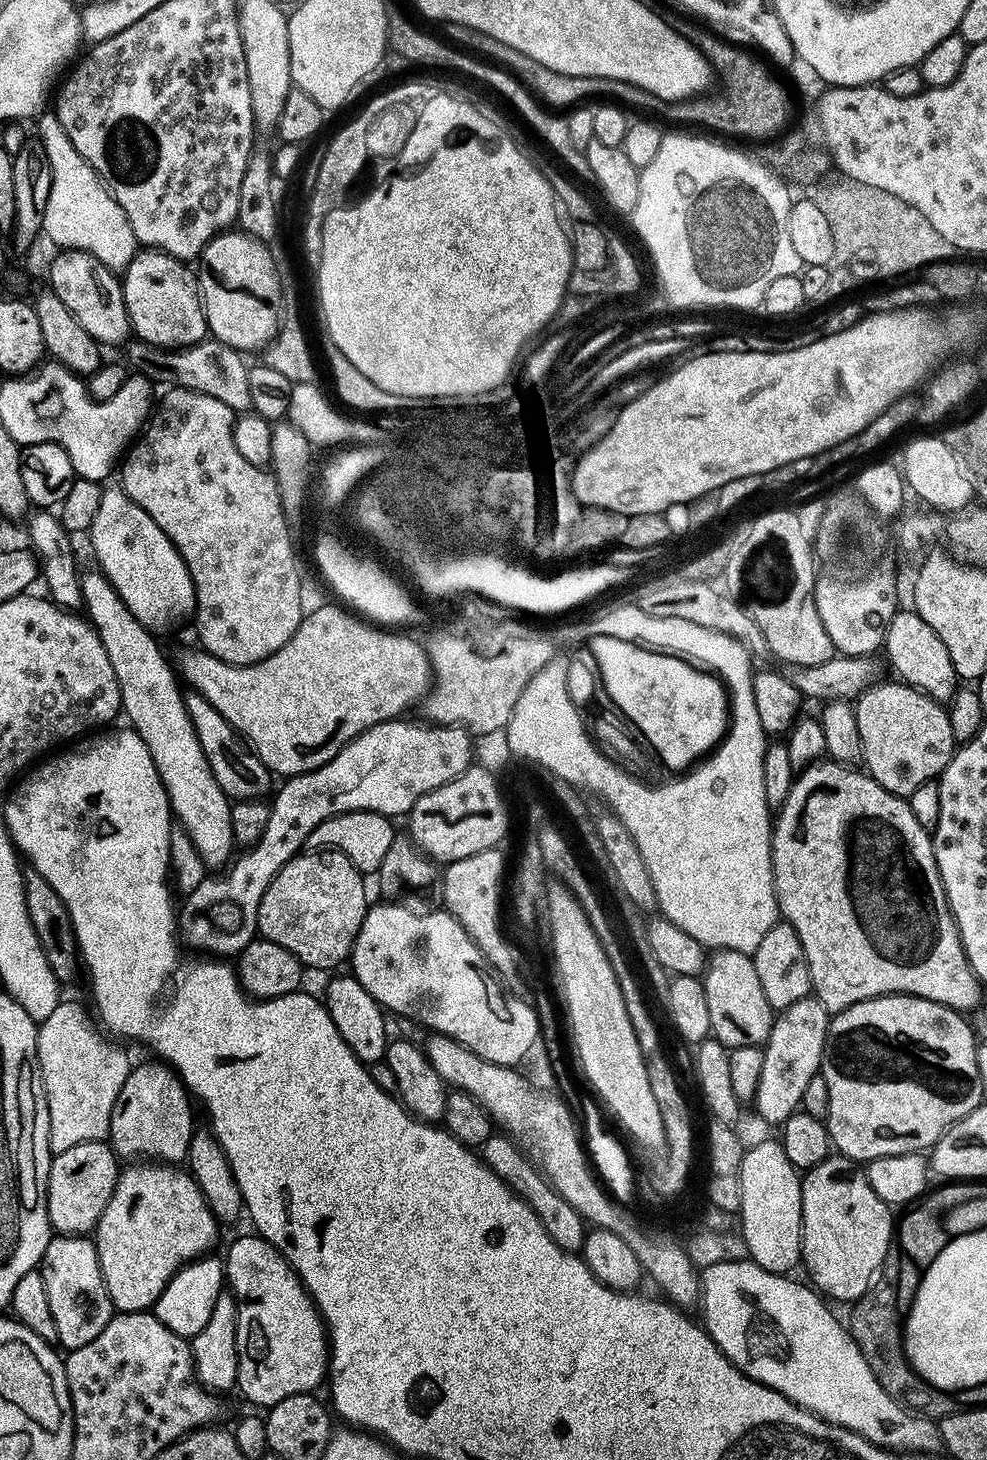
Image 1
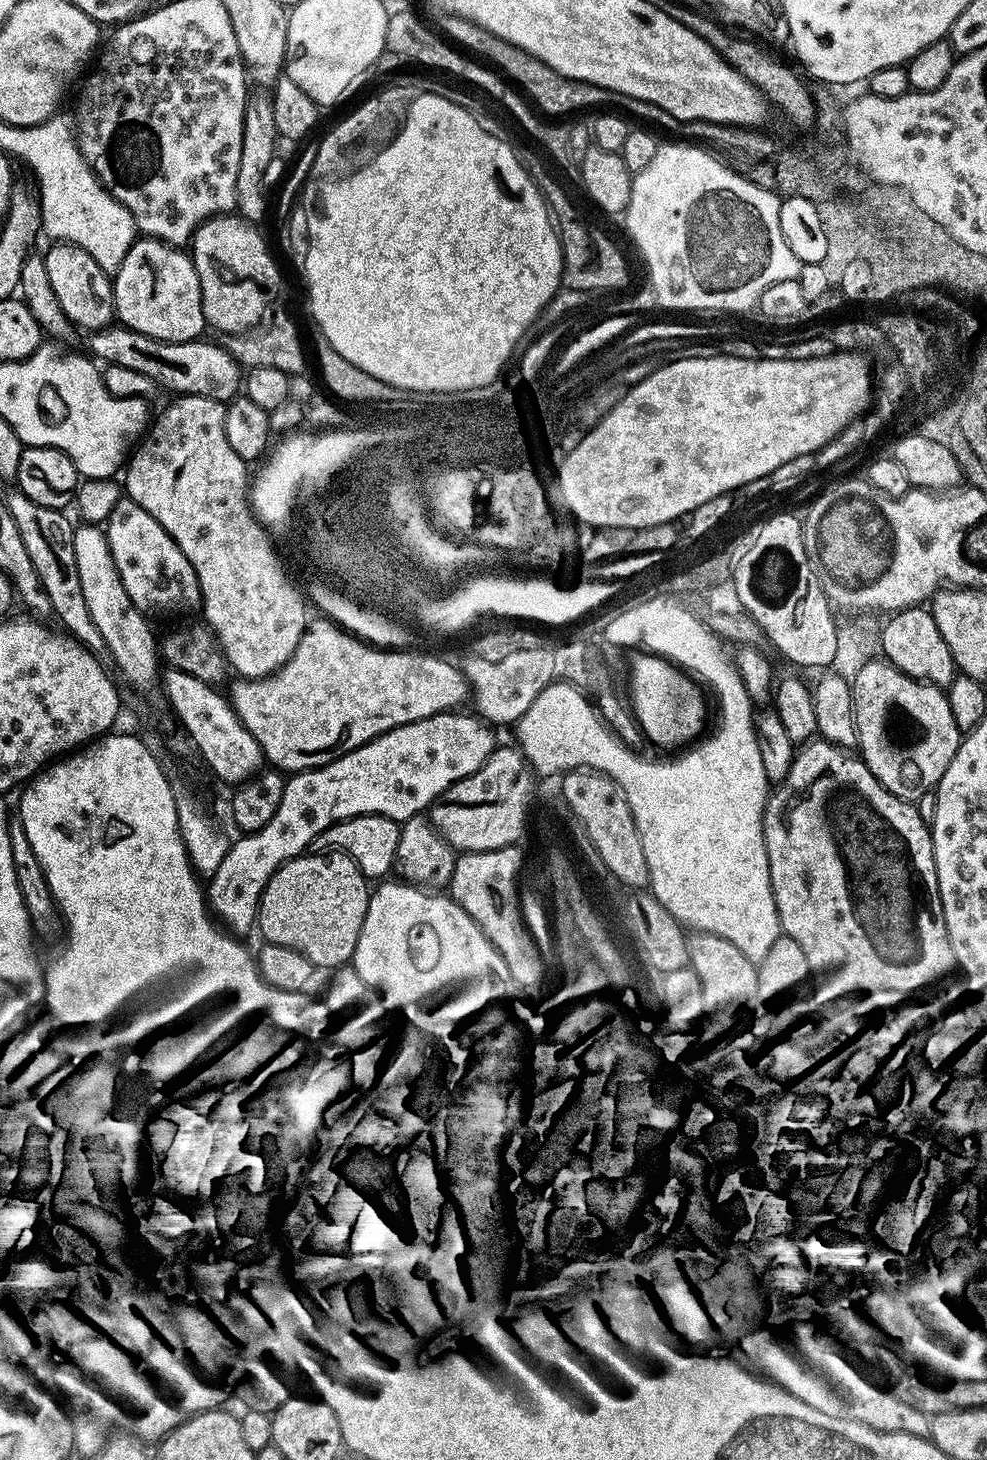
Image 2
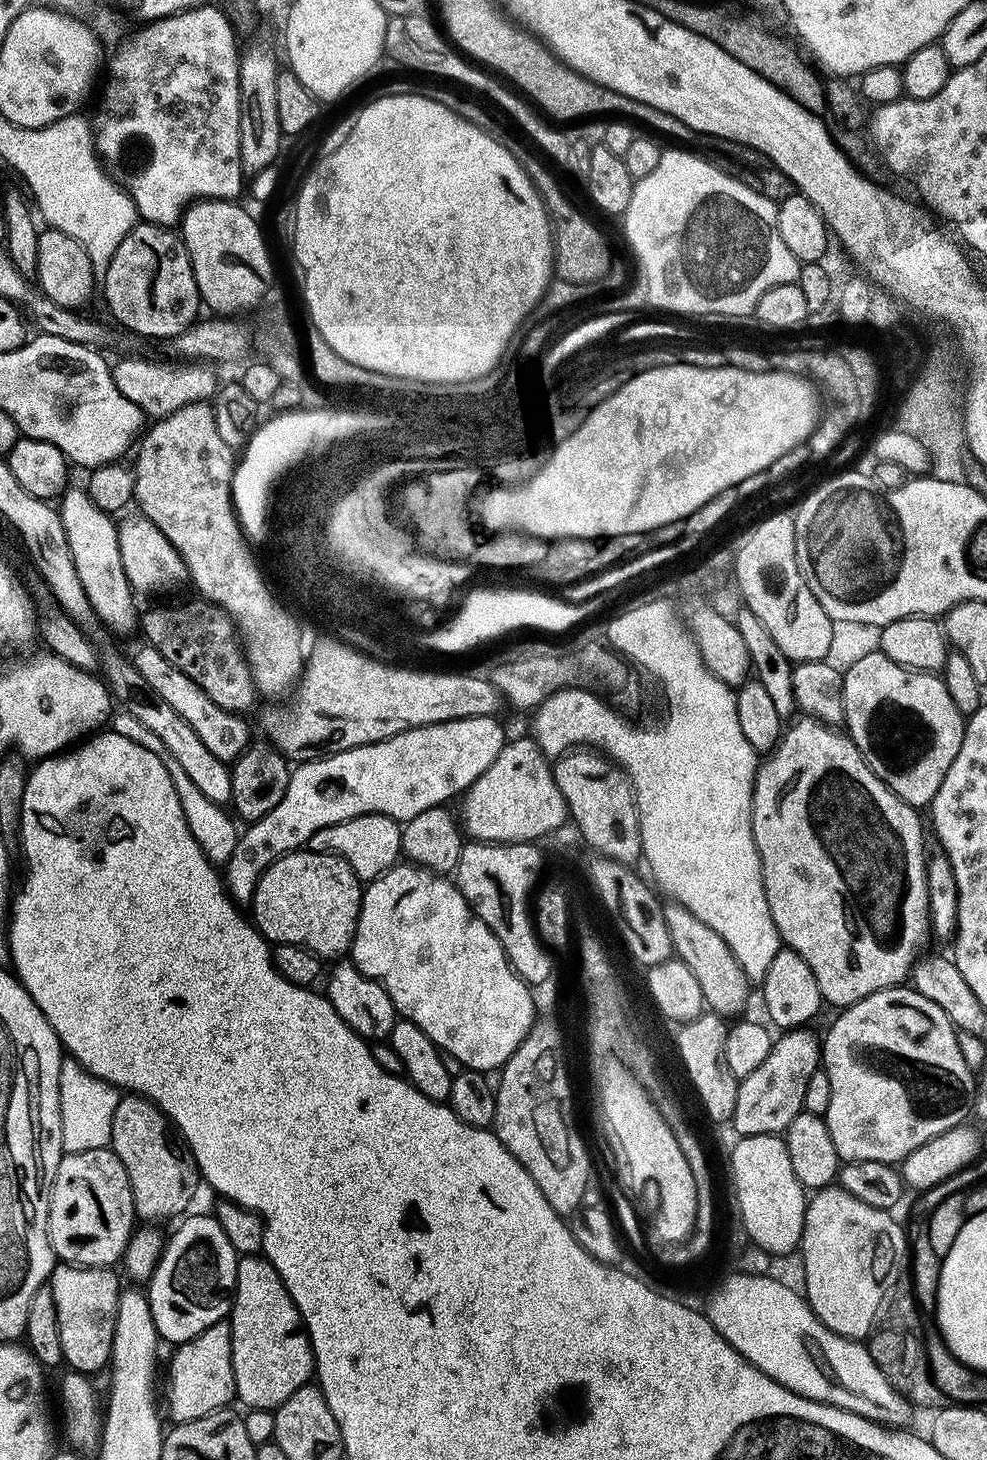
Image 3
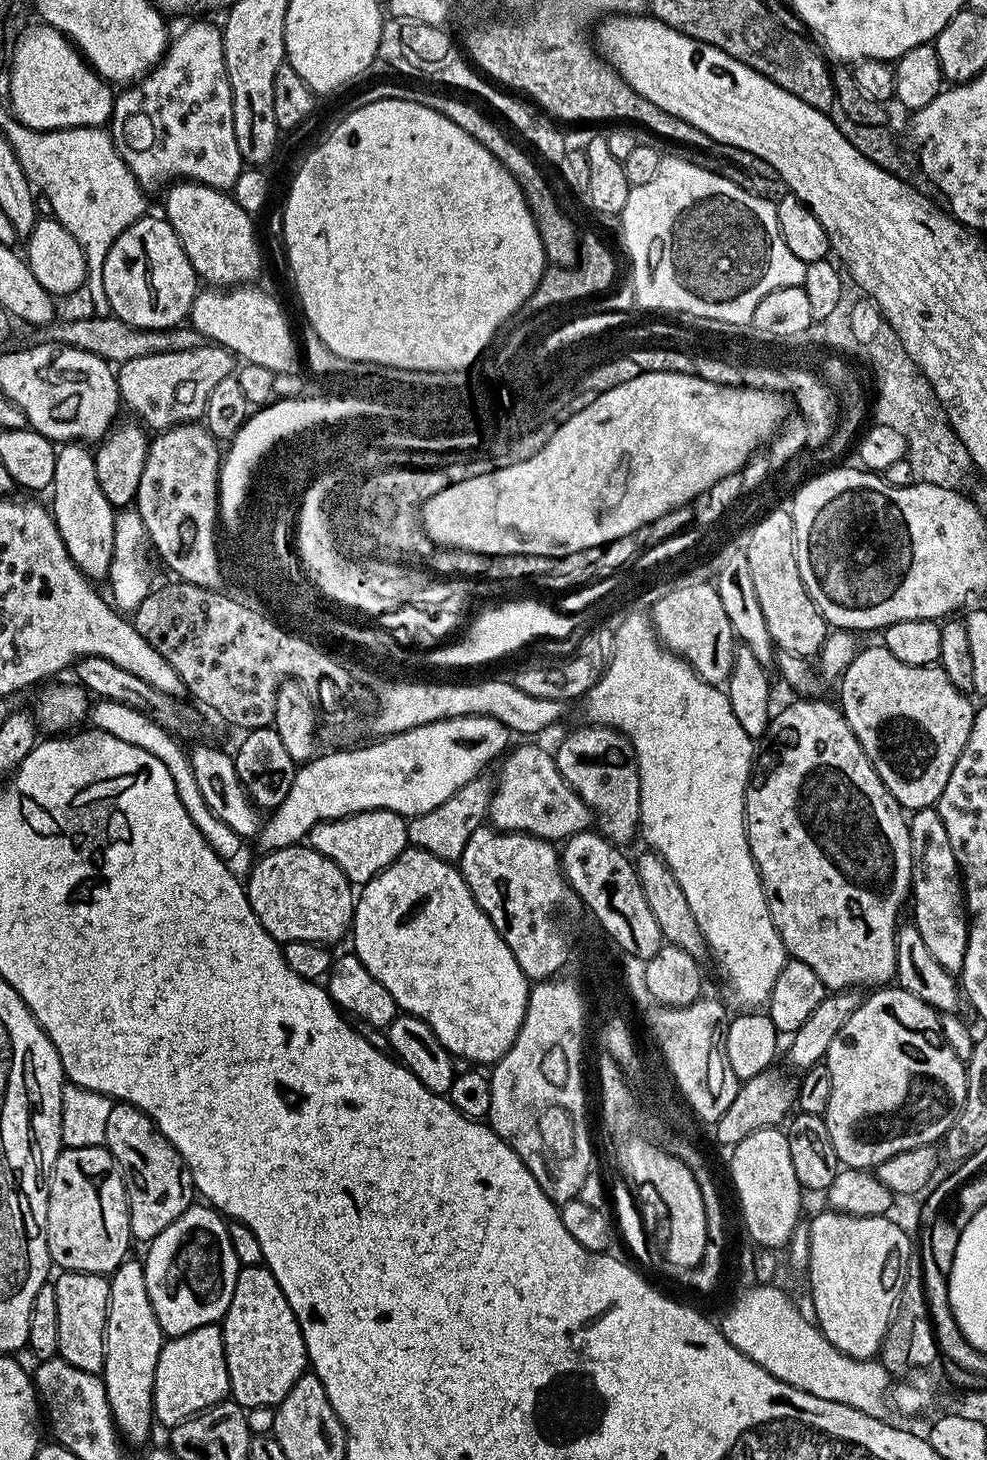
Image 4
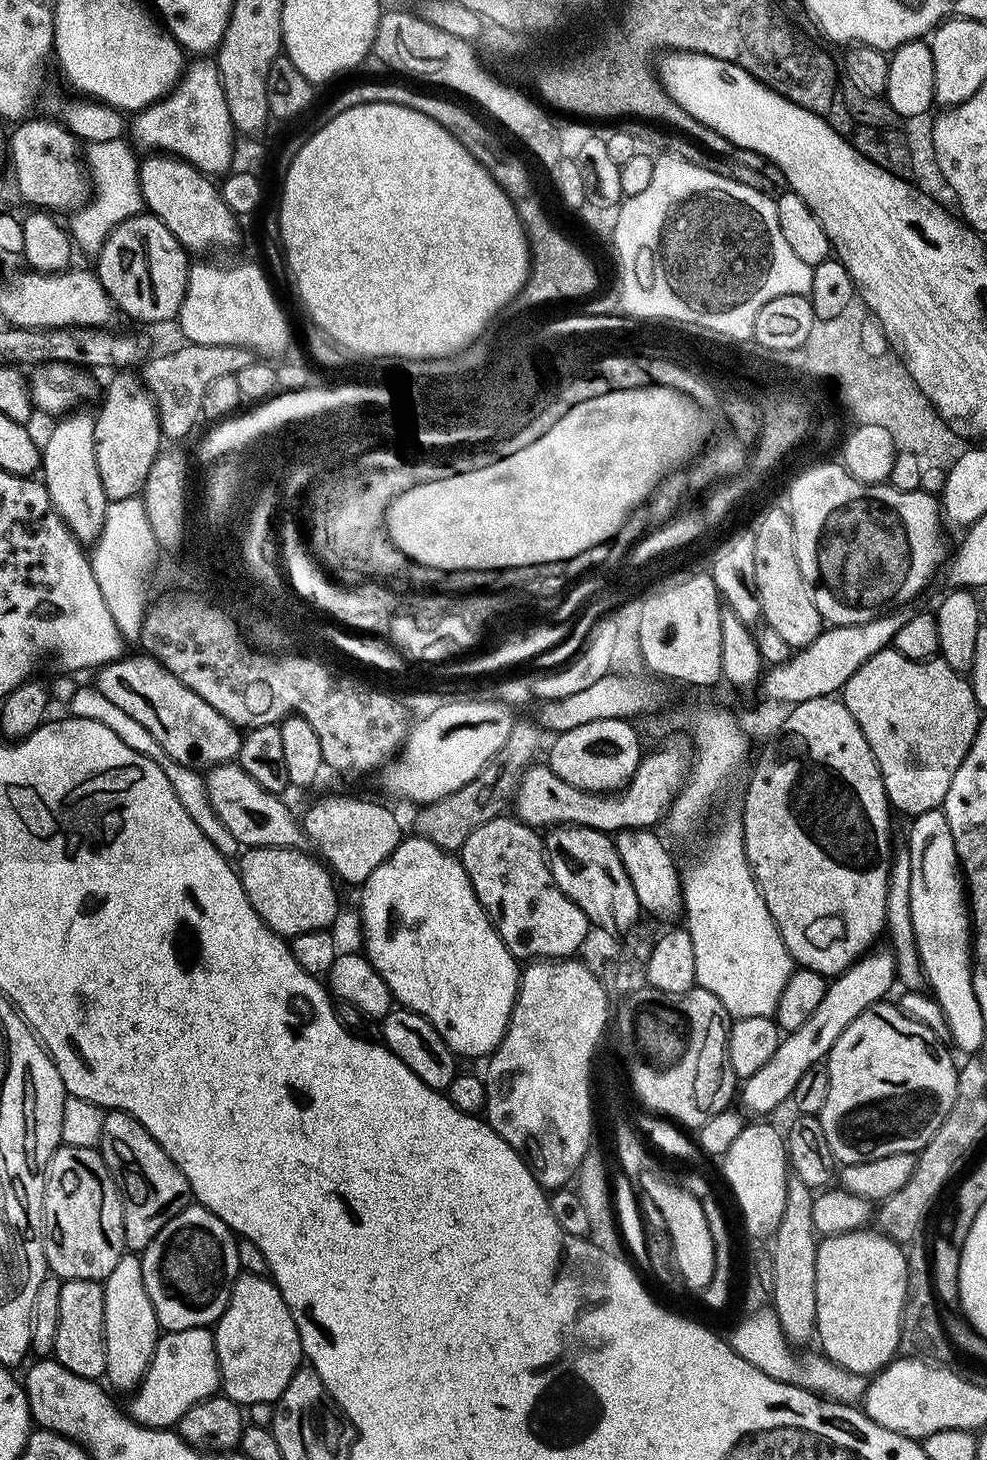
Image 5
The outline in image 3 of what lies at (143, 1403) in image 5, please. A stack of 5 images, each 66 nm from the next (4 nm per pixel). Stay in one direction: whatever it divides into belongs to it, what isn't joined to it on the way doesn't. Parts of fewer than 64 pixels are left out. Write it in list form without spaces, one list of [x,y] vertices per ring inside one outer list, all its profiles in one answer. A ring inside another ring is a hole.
[[[221,1322],[210,1326],[202,1335],[175,1349],[172,1361],[168,1364],[168,1412],[177,1424],[185,1424],[194,1418],[202,1418],[214,1410],[225,1407],[228,1399],[236,1396],[236,1379],[232,1369],[232,1325]]]

